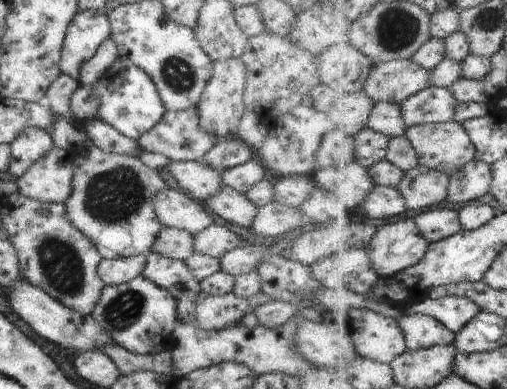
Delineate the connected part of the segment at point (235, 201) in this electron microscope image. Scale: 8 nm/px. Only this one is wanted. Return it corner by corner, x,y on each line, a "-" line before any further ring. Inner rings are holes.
222,185
220,191
216,191
205,201
216,215
230,223
235,223
240,229
251,228
252,221
256,217
257,208
254,203
245,194
228,185

